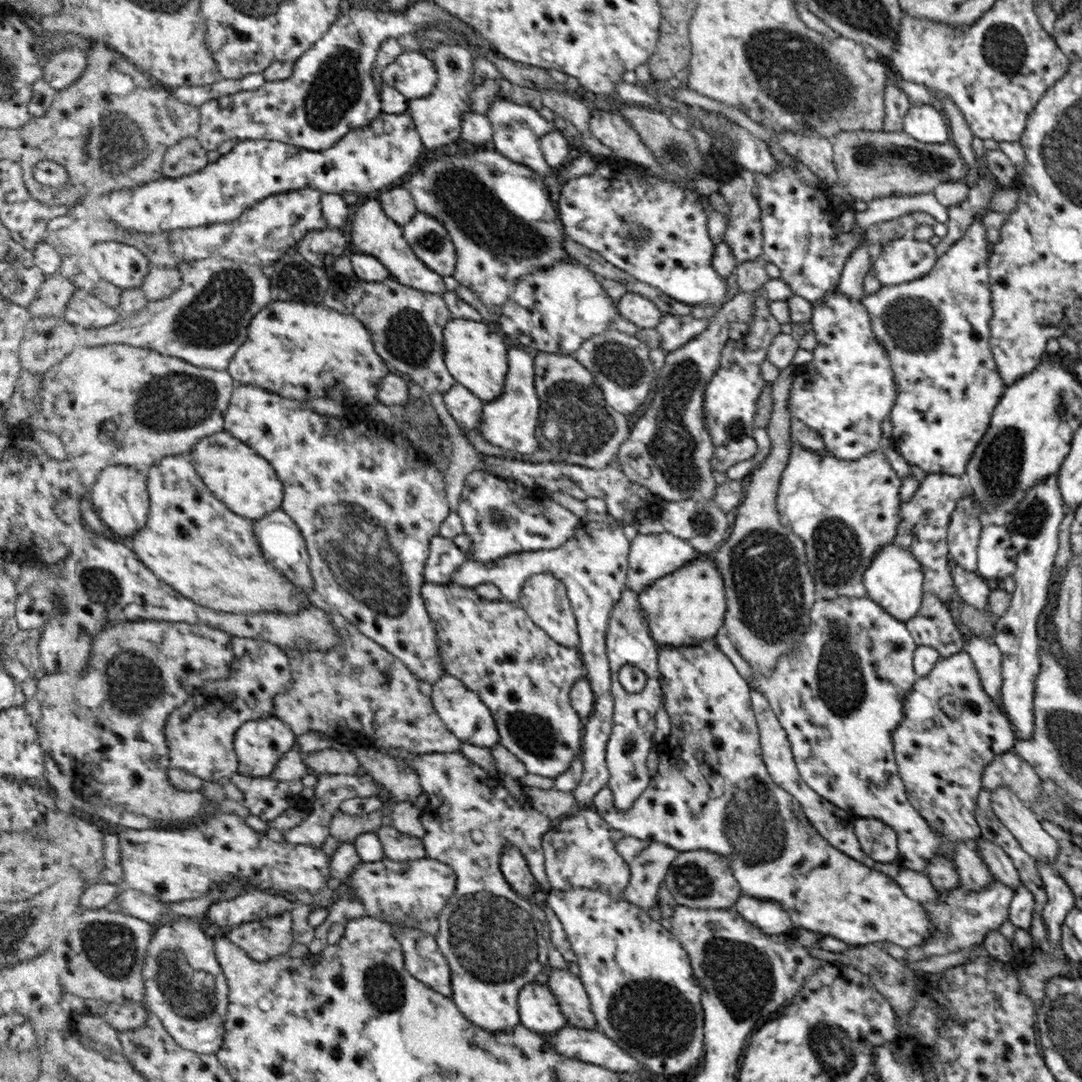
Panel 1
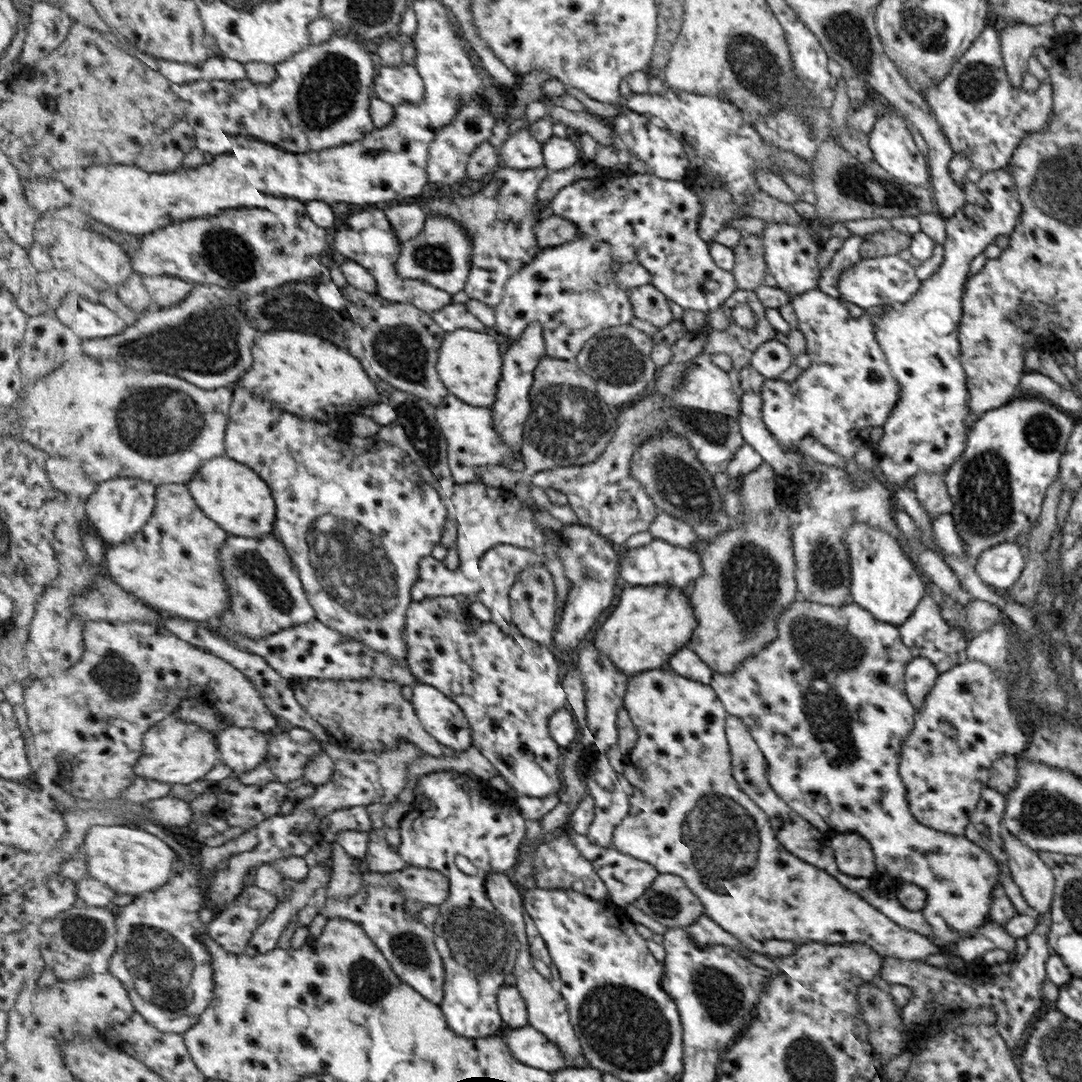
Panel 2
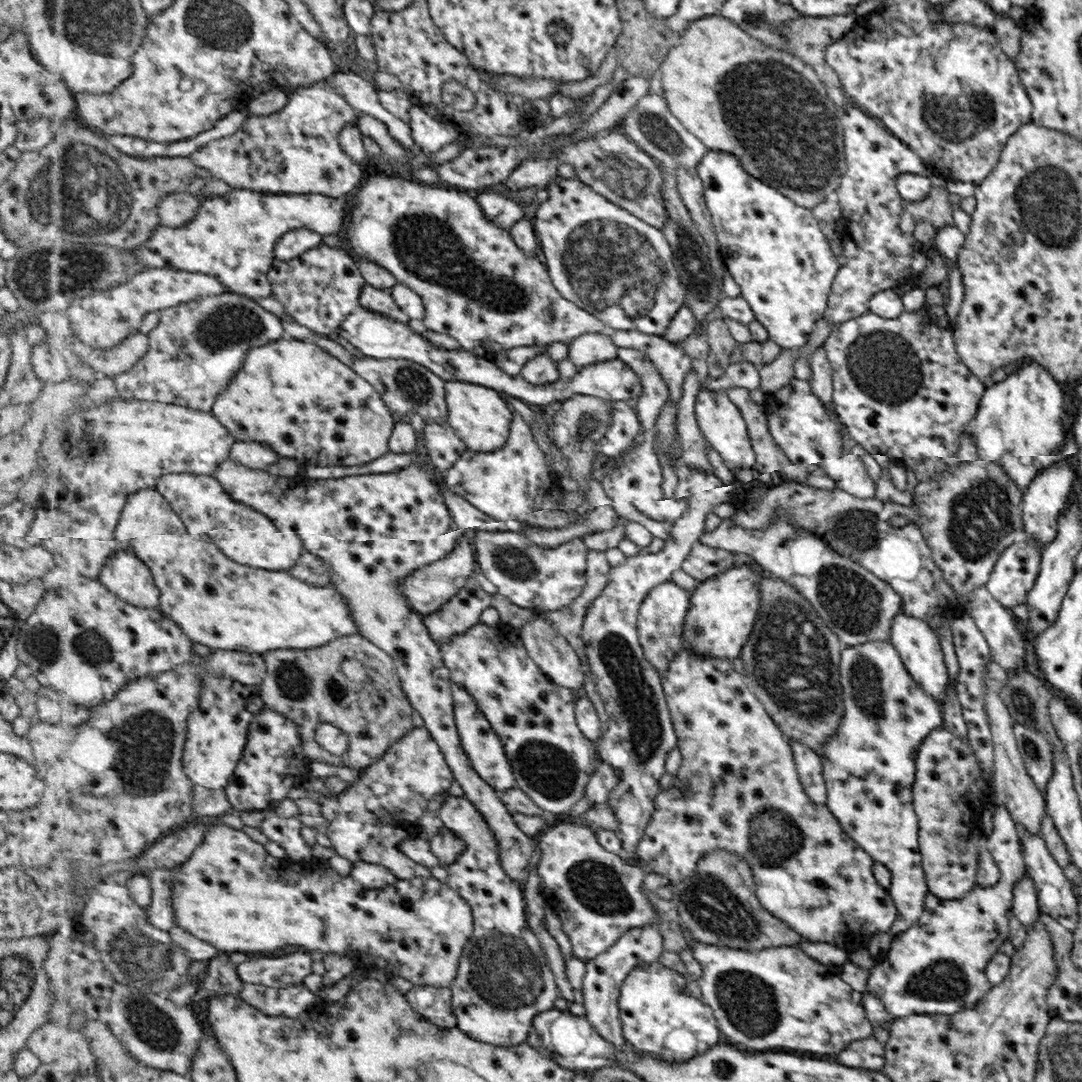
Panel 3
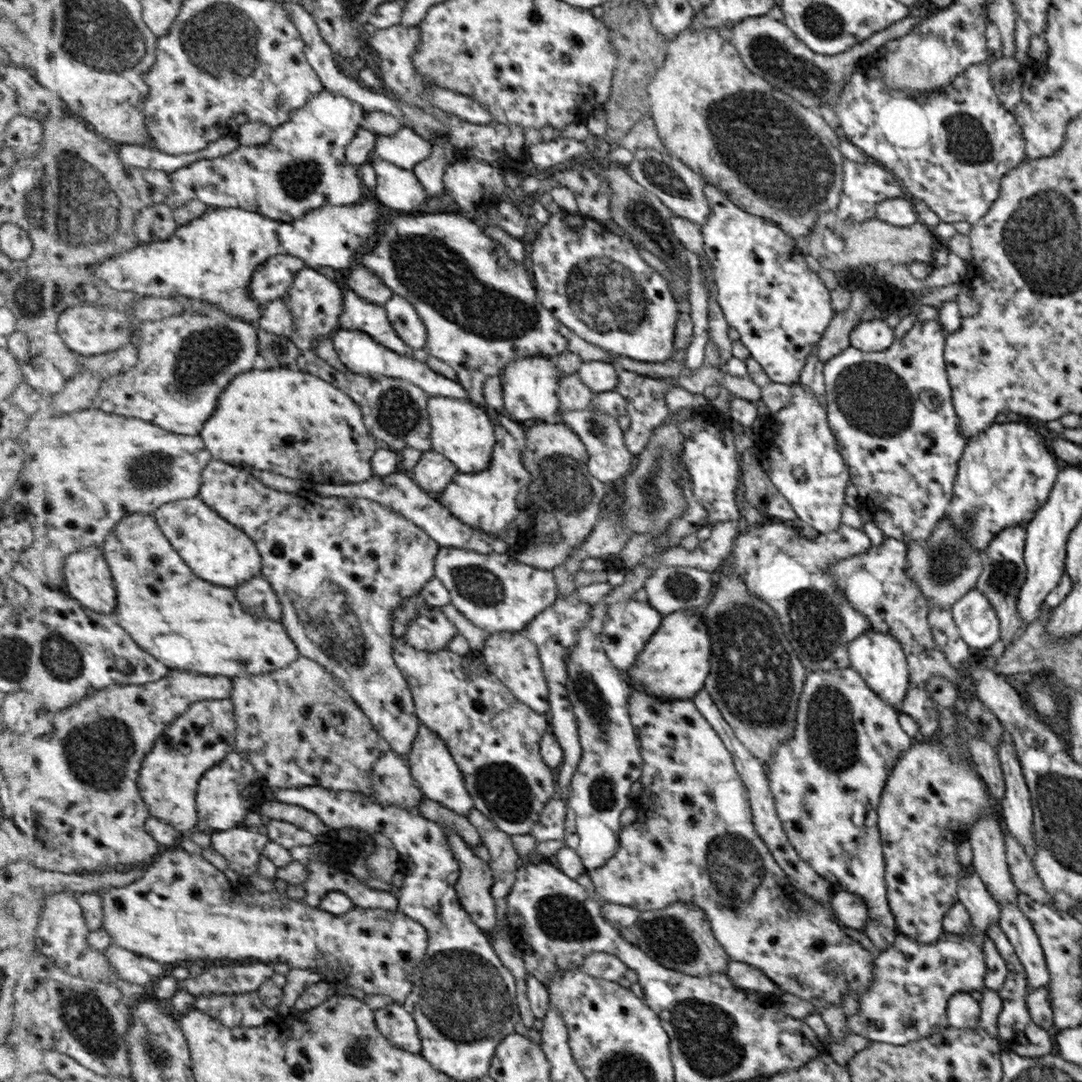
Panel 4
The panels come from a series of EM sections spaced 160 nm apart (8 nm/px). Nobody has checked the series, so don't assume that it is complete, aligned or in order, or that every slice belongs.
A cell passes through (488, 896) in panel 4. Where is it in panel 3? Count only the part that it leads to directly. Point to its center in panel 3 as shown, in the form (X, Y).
(357, 533)

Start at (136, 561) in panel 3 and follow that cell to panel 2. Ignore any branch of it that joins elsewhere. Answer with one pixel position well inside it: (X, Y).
(119, 510)

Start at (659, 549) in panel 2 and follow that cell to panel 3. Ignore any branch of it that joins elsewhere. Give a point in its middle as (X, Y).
(661, 624)

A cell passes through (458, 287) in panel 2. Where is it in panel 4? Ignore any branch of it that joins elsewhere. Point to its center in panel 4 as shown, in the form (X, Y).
(403, 316)

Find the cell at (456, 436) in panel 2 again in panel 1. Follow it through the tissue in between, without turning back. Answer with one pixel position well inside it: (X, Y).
(467, 409)

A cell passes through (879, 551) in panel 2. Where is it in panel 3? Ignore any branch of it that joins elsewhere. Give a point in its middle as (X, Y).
(920, 651)

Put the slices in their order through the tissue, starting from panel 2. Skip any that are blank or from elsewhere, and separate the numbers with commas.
2, 1, 4, 3

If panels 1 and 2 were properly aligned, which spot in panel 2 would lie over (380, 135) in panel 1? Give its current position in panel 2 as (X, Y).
(379, 151)

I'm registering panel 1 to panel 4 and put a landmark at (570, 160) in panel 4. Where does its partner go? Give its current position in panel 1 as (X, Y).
(608, 98)

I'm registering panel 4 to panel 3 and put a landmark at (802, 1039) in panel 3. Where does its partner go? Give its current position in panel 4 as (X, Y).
(760, 1072)

